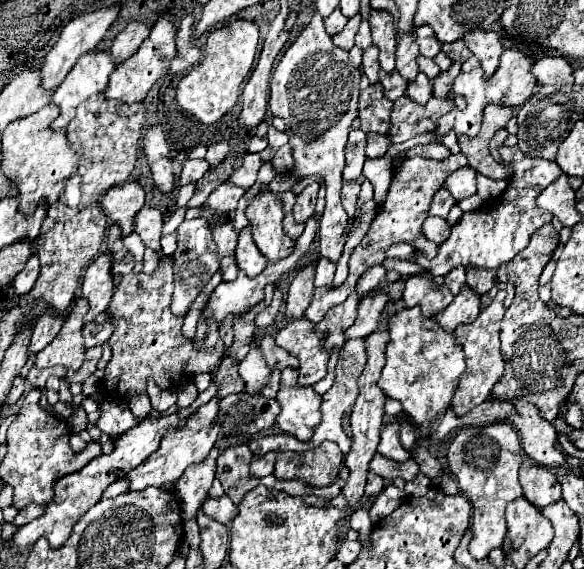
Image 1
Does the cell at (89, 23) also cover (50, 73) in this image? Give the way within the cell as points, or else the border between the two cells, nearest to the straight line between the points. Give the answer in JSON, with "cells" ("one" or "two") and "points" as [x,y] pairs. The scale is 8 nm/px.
{"cells":"one","points":[[68,45]]}

